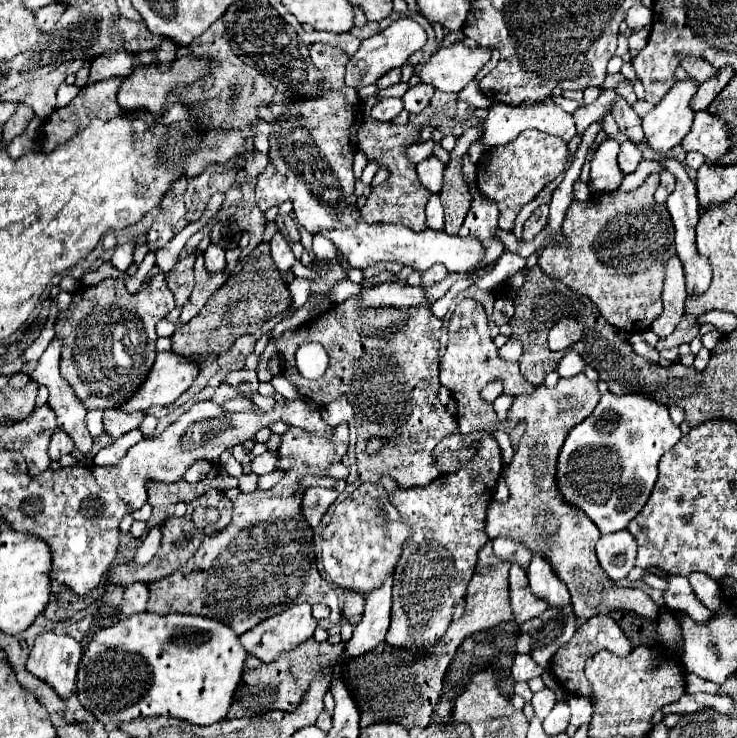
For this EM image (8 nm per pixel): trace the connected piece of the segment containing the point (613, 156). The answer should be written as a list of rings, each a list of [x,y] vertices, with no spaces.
[[[604,141],[598,147],[598,153],[590,161],[592,193],[608,193],[622,183],[624,173],[620,173],[620,167],[618,167],[618,151],[620,151],[620,143],[616,141]]]

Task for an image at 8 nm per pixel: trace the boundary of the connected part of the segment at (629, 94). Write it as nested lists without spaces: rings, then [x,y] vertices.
[[[622,79],[618,83],[618,87],[615,88],[615,91],[618,95],[624,97],[630,105],[636,101],[636,93],[634,93],[634,87],[632,87],[632,81],[630,79]]]

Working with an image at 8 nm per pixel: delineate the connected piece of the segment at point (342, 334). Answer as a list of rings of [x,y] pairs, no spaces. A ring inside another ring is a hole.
[[[358,297],[346,299],[342,305],[330,307],[326,313],[318,315],[316,319],[300,325],[298,329],[282,333],[278,339],[278,351],[288,357],[288,365],[284,369],[284,377],[296,387],[298,395],[308,397],[316,405],[326,405],[334,401],[340,395],[346,395],[348,401],[354,405],[356,411],[356,429],[358,429],[358,441],[356,441],[356,465],[358,475],[362,483],[376,483],[380,477],[390,475],[396,479],[398,487],[422,487],[434,481],[440,471],[434,463],[432,449],[436,443],[452,433],[458,433],[456,419],[446,411],[446,407],[438,401],[438,337],[440,337],[442,321],[434,317],[428,305],[399,309],[395,307],[381,307],[375,309],[362,309],[358,305]],[[308,341],[318,341],[328,357],[330,367],[326,373],[314,381],[308,381],[300,375],[294,363],[294,353],[300,345]],[[370,437],[388,437],[390,443],[384,449],[378,449],[376,455],[366,453],[366,445]]]

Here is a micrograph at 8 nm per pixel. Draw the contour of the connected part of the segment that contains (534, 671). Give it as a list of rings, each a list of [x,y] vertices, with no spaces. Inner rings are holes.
[[[516,655],[514,665],[512,665],[512,679],[516,683],[520,681],[528,681],[532,677],[540,677],[544,673],[544,669],[540,665],[534,663],[534,659],[530,655]]]

